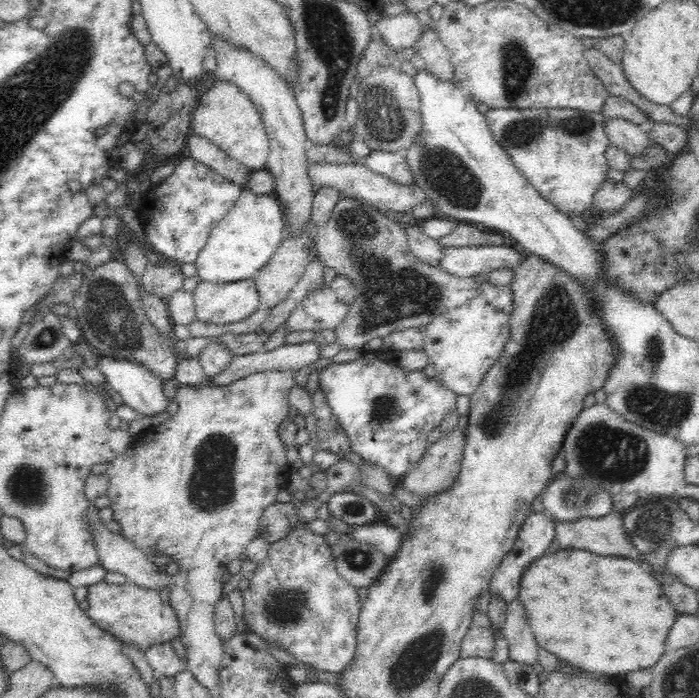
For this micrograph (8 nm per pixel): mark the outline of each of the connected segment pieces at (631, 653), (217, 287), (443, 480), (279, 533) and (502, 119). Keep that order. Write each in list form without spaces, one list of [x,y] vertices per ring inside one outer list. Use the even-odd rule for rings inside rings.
[[[560,549],[528,564],[520,576],[518,599],[524,603],[529,625],[538,644],[589,673],[608,677],[650,669],[666,650],[666,638],[679,612],[672,608],[664,588],[639,562],[624,557],[600,556],[581,549]]]
[[[252,279],[226,284],[198,280],[192,294],[196,317],[202,322],[212,324],[240,322],[261,308],[258,290]]]
[[[457,426],[444,433],[401,477],[399,485],[420,498],[451,487],[459,475],[465,438],[465,432]]]
[[[276,503],[264,509],[259,520],[259,537],[272,544],[286,538],[300,522],[294,506]]]
[[[495,108],[485,112],[485,116],[494,140],[510,155],[522,176],[558,211],[581,216],[594,207],[594,191],[606,180],[610,169],[604,154],[611,142],[604,130],[602,112],[572,108]]]

